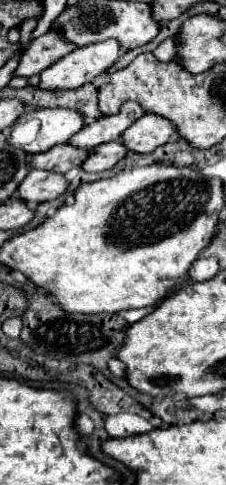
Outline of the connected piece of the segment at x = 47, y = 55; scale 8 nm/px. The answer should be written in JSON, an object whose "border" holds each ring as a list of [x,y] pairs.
{"border":[[[49,33],[33,39],[21,53],[17,75],[31,77],[53,65],[57,59],[71,53],[75,45],[67,45],[67,41],[59,41],[59,37],[51,37]]]}

